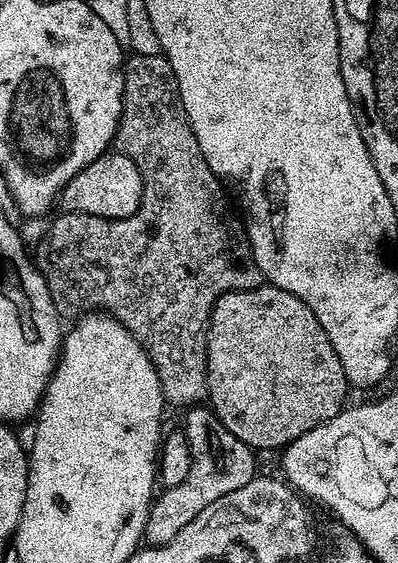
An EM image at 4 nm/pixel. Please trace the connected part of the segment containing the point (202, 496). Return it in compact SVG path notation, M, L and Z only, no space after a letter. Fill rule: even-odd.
M192 406L186 415L185 430L187 439L191 442L191 468L185 481L175 487L166 488L162 492L164 495L160 499L158 496L146 512L147 524L142 524L141 535L153 547L173 541L173 537L177 537L180 529L189 525L189 521L193 521L193 517L197 517L201 509L213 505L213 501L236 491L257 475L256 452L246 447L237 437L233 437L229 429L225 429L225 425L215 416L210 406Z

